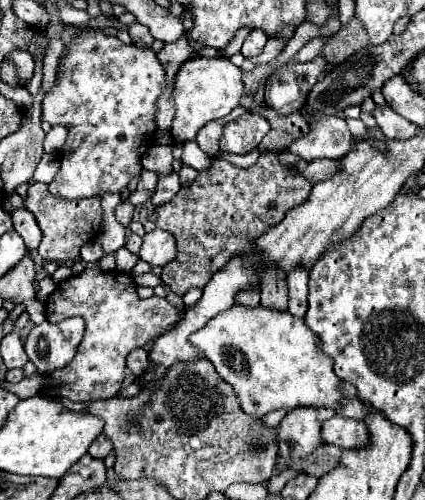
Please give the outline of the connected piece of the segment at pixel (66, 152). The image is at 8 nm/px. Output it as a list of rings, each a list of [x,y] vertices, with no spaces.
[[[85,30],[79,38],[75,38],[75,42],[71,44],[67,56],[63,60],[59,60],[59,72],[61,72],[61,78],[59,82],[53,86],[51,92],[47,92],[47,96],[43,98],[43,120],[47,120],[51,126],[65,126],[69,130],[67,134],[67,142],[65,146],[61,148],[61,170],[59,174],[55,176],[55,180],[49,184],[49,192],[55,196],[55,198],[61,198],[61,200],[75,200],[75,198],[89,198],[89,196],[101,196],[105,192],[121,192],[129,180],[141,170],[141,156],[149,150],[149,146],[153,146],[155,142],[155,122],[153,122],[153,114],[155,114],[155,102],[159,98],[159,94],[163,92],[163,86],[165,86],[165,72],[163,72],[163,66],[159,64],[155,52],[151,48],[139,48],[135,44],[123,44],[119,38],[115,36],[105,36],[103,32],[99,30]]]

